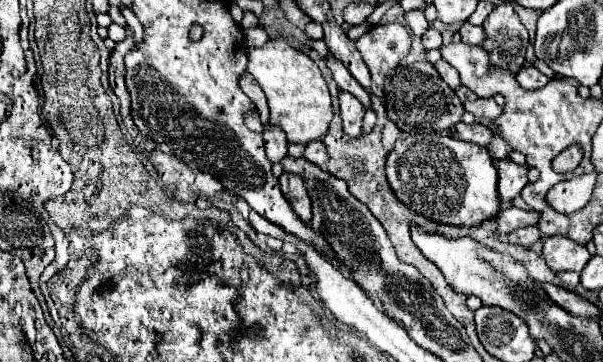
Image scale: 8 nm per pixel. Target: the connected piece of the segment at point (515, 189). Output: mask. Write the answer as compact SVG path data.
M510 159L498 161L498 197L500 197L500 207L506 207L514 197L520 195L524 185L528 183L526 177L528 169L516 165Z

